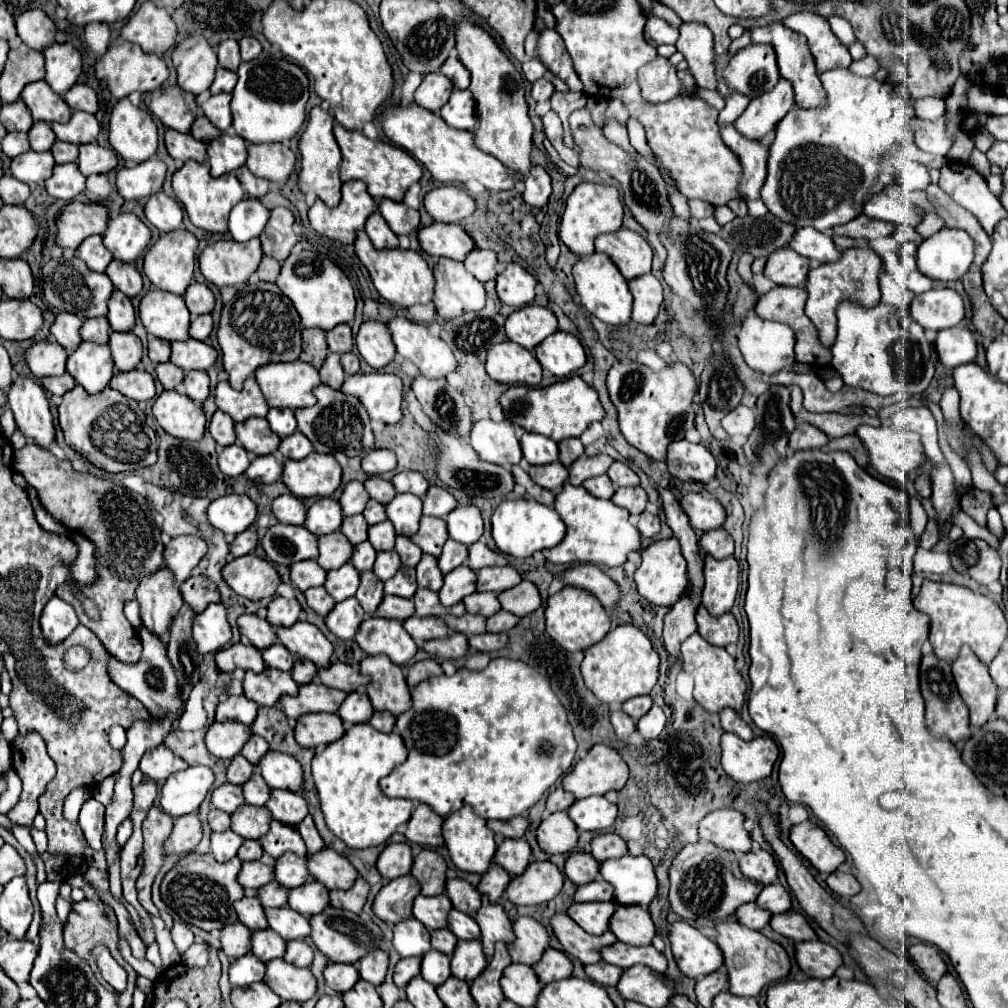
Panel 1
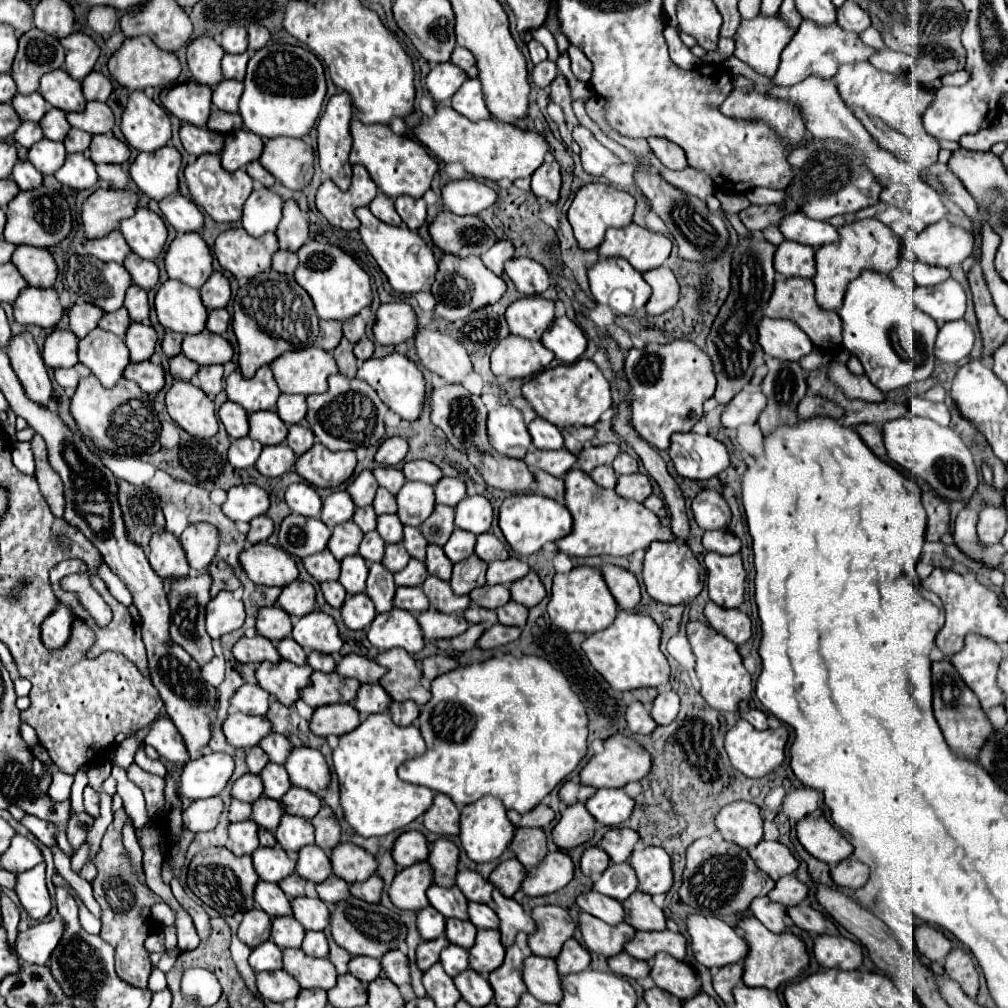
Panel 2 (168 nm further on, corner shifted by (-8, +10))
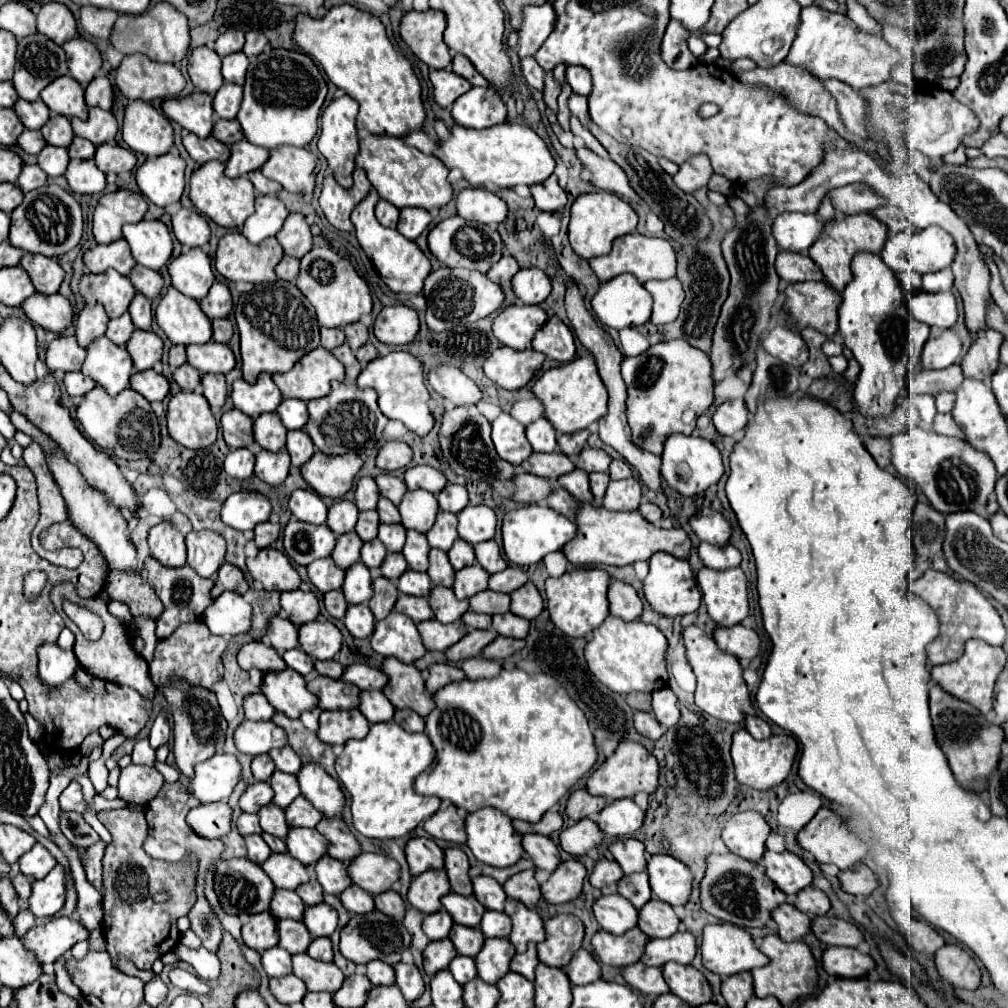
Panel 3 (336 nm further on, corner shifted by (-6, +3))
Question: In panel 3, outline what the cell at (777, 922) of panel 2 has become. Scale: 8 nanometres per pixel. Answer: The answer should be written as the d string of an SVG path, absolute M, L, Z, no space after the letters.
M781 904L771 912L773 922L777 924L779 936L785 942L793 942L793 940L801 940L811 928L811 920L809 916L805 916L803 912L799 912L793 904Z

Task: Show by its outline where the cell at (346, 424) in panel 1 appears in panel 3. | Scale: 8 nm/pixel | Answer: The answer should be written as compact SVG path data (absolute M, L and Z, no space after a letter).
M333 382L331 392L323 398L311 400L307 404L309 408L309 422L305 424L305 432L311 436L313 444L329 456L341 456L341 454L359 454L367 452L371 446L371 436L369 436L369 418L373 418L373 446L381 438L381 432L387 424L387 416L379 410L377 406L377 394L373 388L357 388L349 386L345 382Z

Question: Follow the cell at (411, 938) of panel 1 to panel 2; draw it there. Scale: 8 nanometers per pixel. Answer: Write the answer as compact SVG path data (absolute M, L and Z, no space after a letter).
M429 905L417 913L417 927L423 939L437 939L445 931L445 917Z

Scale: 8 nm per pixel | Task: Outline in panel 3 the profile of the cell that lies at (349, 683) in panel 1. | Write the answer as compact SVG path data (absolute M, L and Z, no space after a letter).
M351 664L349 668L345 668L341 680L355 684L361 690L381 690L387 682L387 676L381 670L371 668L367 664Z

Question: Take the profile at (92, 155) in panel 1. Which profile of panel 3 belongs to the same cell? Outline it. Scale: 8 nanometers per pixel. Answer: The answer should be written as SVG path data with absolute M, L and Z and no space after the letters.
M99 144L95 152L95 164L103 172L131 172L135 168L135 154L127 148L121 148L117 144Z

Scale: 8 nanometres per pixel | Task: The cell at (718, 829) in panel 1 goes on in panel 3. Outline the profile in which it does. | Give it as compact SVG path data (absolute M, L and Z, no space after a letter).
M739 812L725 822L721 838L733 854L759 862L765 852L765 838L769 832L771 828L759 812Z

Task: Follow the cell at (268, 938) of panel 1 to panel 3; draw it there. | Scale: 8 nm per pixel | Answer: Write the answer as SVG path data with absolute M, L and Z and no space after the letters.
M281 920L277 924L277 930L279 930L279 946L285 948L289 954L307 952L309 944L313 940L309 936L309 930L305 928L305 924L299 920Z

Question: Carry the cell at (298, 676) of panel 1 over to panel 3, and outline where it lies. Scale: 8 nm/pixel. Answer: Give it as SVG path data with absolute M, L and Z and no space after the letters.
M315 660L313 664L315 664L317 674L321 674L321 676L341 678L341 674L343 674L343 666L339 662L335 662L335 660L323 660L323 662L321 660Z

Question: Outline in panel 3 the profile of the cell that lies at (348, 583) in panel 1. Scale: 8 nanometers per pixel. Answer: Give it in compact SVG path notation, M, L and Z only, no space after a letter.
M355 562L345 570L345 582L341 586L347 604L365 604L371 598L371 574L363 562Z

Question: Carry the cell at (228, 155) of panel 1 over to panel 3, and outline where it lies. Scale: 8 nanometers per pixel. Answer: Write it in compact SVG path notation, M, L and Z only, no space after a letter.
M245 138L231 146L231 158L225 164L225 176L237 178L247 172L259 170L269 158L269 150L249 144Z

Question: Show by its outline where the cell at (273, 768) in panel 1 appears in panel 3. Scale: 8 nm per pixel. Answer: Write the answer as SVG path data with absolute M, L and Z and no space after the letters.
M303 764L297 772L301 794L325 816L339 816L345 804L345 796L335 778L331 778L317 764Z

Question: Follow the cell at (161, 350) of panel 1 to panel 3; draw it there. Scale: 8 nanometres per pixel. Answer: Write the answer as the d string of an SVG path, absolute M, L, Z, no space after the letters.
M171 346L171 350L169 350L169 366L171 368L179 368L185 362L187 362L185 346Z

